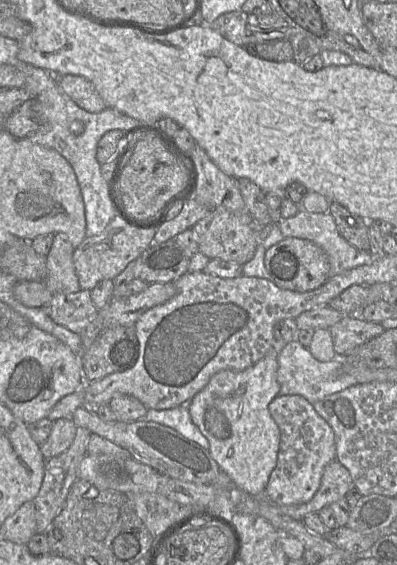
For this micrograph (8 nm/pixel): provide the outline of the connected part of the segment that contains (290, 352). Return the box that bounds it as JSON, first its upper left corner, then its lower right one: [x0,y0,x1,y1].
[277,340,356,405]

